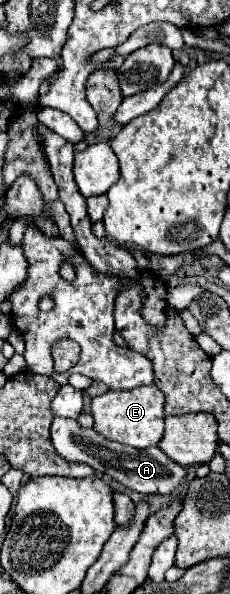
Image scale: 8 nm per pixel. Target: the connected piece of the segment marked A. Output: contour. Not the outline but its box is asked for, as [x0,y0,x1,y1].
[51,416,185,496]

